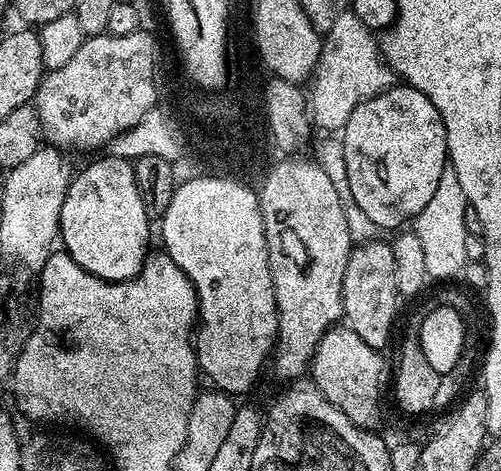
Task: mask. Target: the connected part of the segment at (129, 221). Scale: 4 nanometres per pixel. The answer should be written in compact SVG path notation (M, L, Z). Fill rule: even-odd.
M105 155L101 161L92 161L84 170L77 172L68 185L68 194L62 203L60 212L59 240L64 241L63 248L79 262L84 269L90 270L108 280L124 280L136 277L144 266L144 259L150 252L148 246L148 224L150 218L142 203L142 195L138 191L136 170L133 162Z

